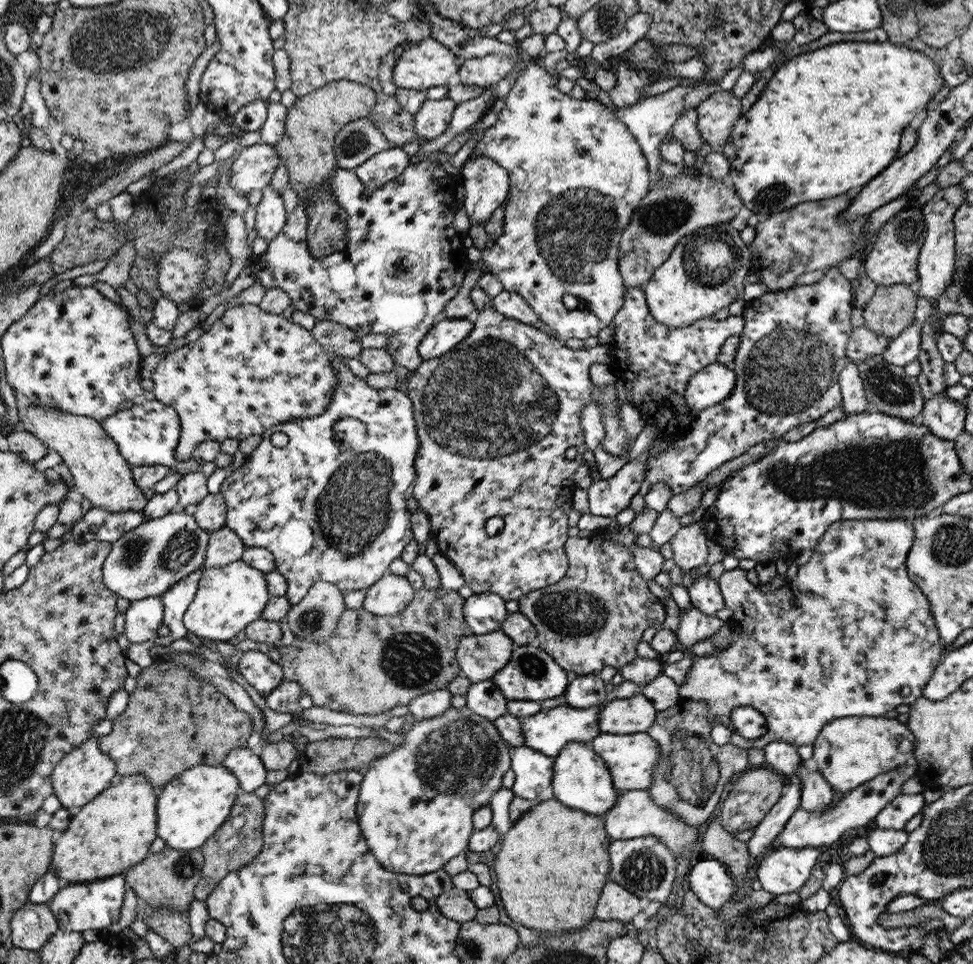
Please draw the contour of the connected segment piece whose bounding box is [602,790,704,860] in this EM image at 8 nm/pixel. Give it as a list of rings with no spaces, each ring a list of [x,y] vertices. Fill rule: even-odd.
[[[629,790],[621,792],[616,806],[608,810],[602,817],[605,822],[605,829],[608,830],[609,837],[614,840],[628,840],[629,838],[656,837],[666,846],[670,847],[676,860],[683,858],[683,854],[692,852],[696,847],[696,842],[700,840],[703,826],[690,826],[680,821],[680,817],[662,809],[656,805],[647,790]]]

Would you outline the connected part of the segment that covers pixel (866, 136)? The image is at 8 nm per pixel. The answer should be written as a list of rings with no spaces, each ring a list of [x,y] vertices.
[[[885,41],[877,42],[836,42],[830,43],[826,48],[818,48],[812,54],[800,54],[798,58],[787,60],[779,69],[773,72],[772,77],[762,88],[760,98],[752,105],[752,107],[736,121],[733,132],[730,133],[729,139],[722,147],[721,153],[731,162],[731,172],[728,174],[730,184],[736,189],[742,204],[756,214],[759,222],[766,220],[771,214],[778,214],[785,208],[794,208],[801,202],[814,202],[828,198],[840,196],[846,192],[852,192],[863,187],[870,178],[878,176],[894,158],[896,158],[896,144],[900,142],[900,134],[902,128],[906,128],[906,124],[912,122],[912,118],[926,109],[933,96],[946,85],[945,80],[939,73],[939,67],[919,50],[912,50],[905,46],[896,46],[894,43]]]

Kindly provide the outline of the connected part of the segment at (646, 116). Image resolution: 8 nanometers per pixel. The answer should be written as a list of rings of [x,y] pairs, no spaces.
[[[710,77],[698,79],[694,84],[679,84],[667,92],[657,94],[651,97],[641,99],[632,106],[626,108],[615,108],[612,112],[622,121],[627,129],[636,137],[638,144],[647,158],[651,182],[657,182],[660,172],[660,145],[672,130],[675,120],[687,109],[697,108],[701,102],[704,102],[714,91],[718,90],[719,81],[713,81]]]

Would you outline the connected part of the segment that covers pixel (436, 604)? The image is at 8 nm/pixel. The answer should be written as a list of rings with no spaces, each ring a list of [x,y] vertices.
[[[422,588],[416,591],[416,596],[413,601],[400,613],[381,617],[372,614],[367,611],[363,606],[357,609],[347,608],[342,613],[341,620],[337,626],[337,630],[333,636],[326,638],[320,642],[314,642],[313,640],[306,640],[305,638],[295,637],[291,645],[278,646],[277,650],[280,653],[281,660],[279,665],[283,670],[283,678],[287,681],[296,681],[302,689],[303,694],[308,694],[313,700],[313,705],[317,707],[326,707],[330,711],[344,711],[346,714],[367,714],[377,715],[392,710],[395,706],[407,706],[407,704],[417,696],[424,694],[425,692],[432,692],[434,690],[446,689],[449,682],[461,674],[461,665],[457,661],[457,646],[461,642],[462,637],[470,636],[473,633],[473,629],[469,626],[469,623],[465,621],[464,615],[465,599],[456,590],[446,590],[445,588],[436,588],[432,590],[426,590]]]

